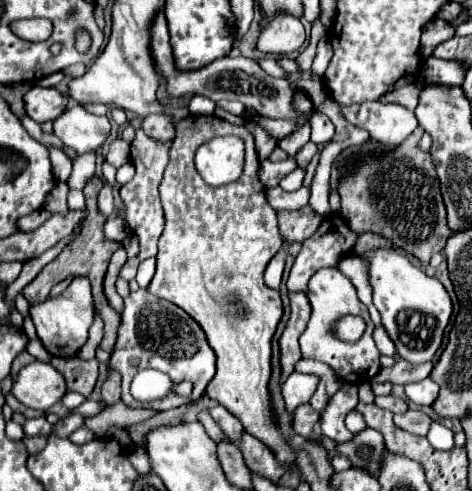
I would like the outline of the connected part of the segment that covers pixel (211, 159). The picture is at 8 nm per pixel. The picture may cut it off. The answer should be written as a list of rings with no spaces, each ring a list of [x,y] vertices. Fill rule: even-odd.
[[[223,136],[205,142],[195,156],[195,166],[209,186],[223,186],[243,172],[243,140]]]

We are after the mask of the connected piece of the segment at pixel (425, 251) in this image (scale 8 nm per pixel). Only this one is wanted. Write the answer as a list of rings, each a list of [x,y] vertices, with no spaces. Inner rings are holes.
[[[417,128],[393,152],[387,152],[381,158],[369,158],[353,170],[343,166],[339,194],[341,216],[353,232],[379,232],[427,266],[431,256],[445,248],[451,230],[447,230],[445,204],[431,156],[417,148],[421,136],[423,128]]]

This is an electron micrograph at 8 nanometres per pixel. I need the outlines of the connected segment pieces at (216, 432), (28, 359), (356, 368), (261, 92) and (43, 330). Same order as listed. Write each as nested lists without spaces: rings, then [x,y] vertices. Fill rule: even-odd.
[[[207,410],[199,412],[199,422],[205,426],[207,434],[209,434],[215,442],[227,442],[227,438],[223,438],[223,430],[219,430],[219,424],[209,416]]]
[[[21,352],[15,360],[13,360],[13,370],[11,370],[11,376],[13,376],[13,380],[15,380],[15,376],[17,376],[17,372],[23,368],[23,366],[27,366],[27,364],[31,364],[35,358],[29,354],[29,352]]]
[[[323,268],[311,278],[307,298],[311,302],[313,312],[311,312],[311,320],[305,328],[305,334],[299,338],[303,358],[311,358],[311,360],[319,360],[319,362],[329,364],[335,370],[335,374],[339,374],[339,378],[343,382],[351,382],[351,384],[369,382],[377,374],[377,370],[381,370],[381,364],[379,364],[381,354],[379,354],[375,340],[373,340],[375,326],[369,318],[367,308],[357,298],[357,290],[355,290],[353,282],[339,268]],[[345,314],[357,314],[367,322],[367,330],[365,330],[363,338],[355,344],[347,344],[347,342],[341,342],[335,336],[331,336],[333,322]]]
[[[163,12],[157,14],[153,22],[153,40],[151,40],[151,52],[157,64],[157,70],[163,74],[167,80],[167,92],[171,96],[185,96],[185,94],[201,94],[207,96],[215,102],[219,100],[239,100],[245,104],[245,108],[257,110],[261,116],[267,118],[285,118],[291,114],[291,96],[295,96],[295,90],[287,80],[279,80],[269,76],[255,60],[249,60],[245,56],[237,58],[217,58],[205,68],[193,70],[193,72],[179,72],[173,64],[173,54],[171,54],[171,44],[169,44],[169,32],[167,32],[167,22]]]
[[[75,276],[69,288],[51,300],[45,300],[31,308],[31,316],[37,328],[37,336],[43,342],[45,350],[57,358],[73,358],[87,342],[87,330],[93,322],[93,298],[91,298],[91,284],[83,276]]]

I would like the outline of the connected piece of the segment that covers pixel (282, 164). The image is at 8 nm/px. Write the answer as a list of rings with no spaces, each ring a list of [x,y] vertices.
[[[287,159],[286,161],[271,162],[271,160],[263,160],[259,170],[257,170],[257,178],[263,182],[265,190],[269,188],[275,188],[279,186],[279,180],[289,174],[293,168],[297,166],[296,162],[292,159]]]

